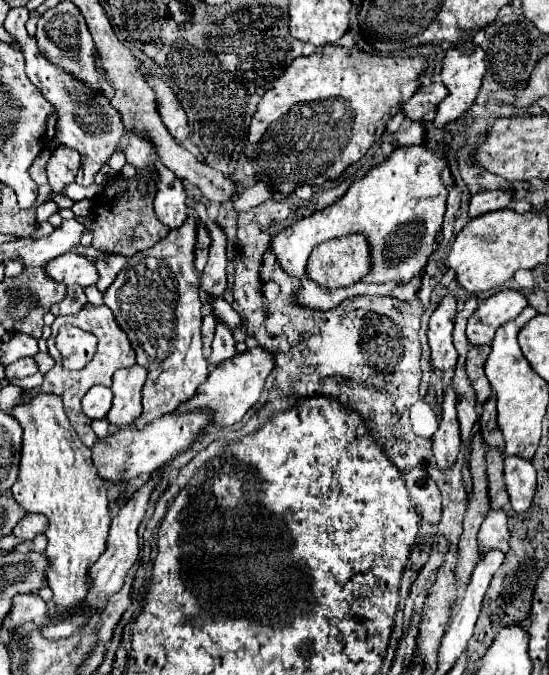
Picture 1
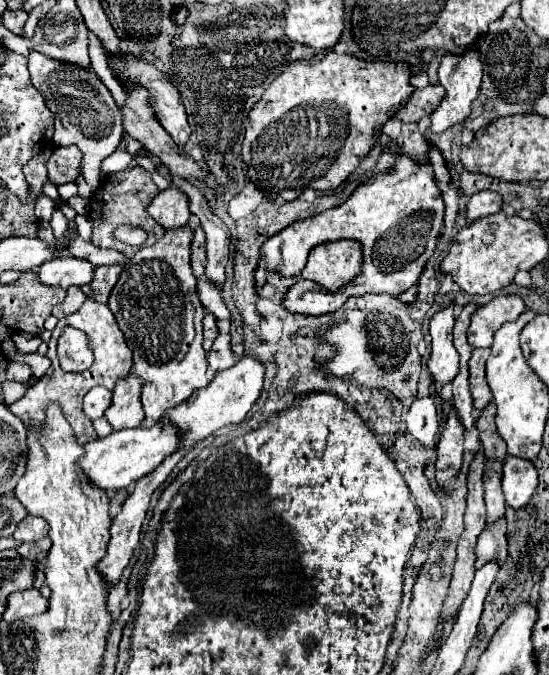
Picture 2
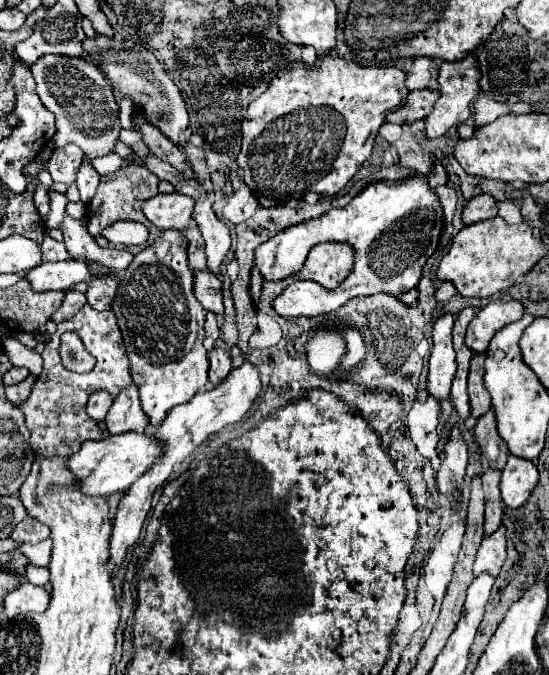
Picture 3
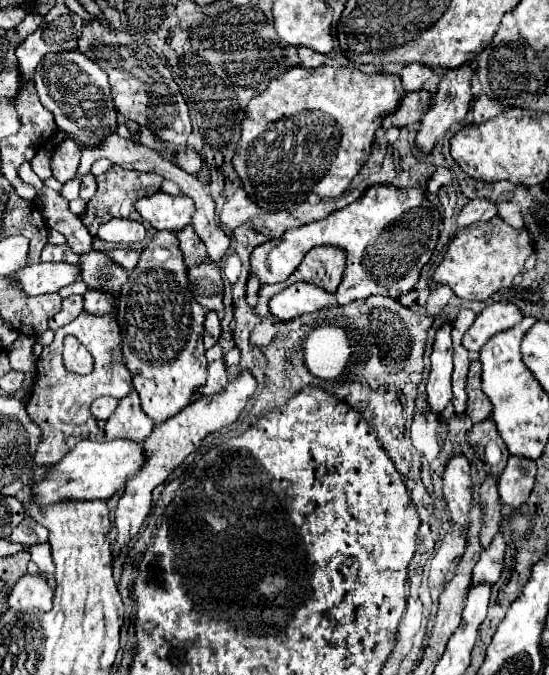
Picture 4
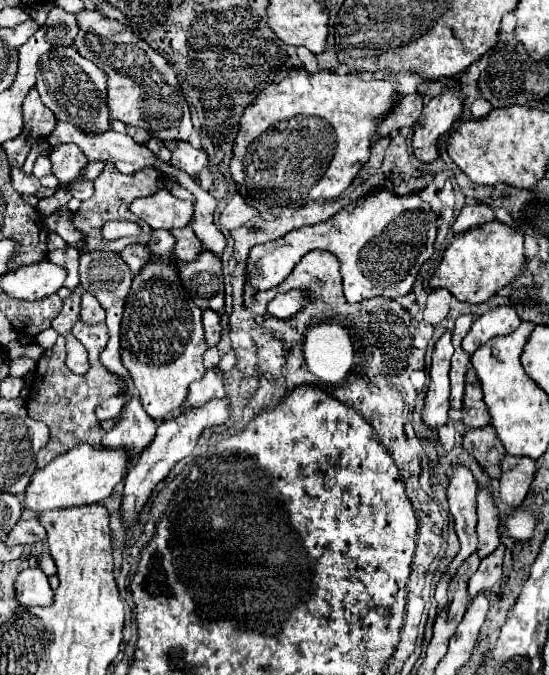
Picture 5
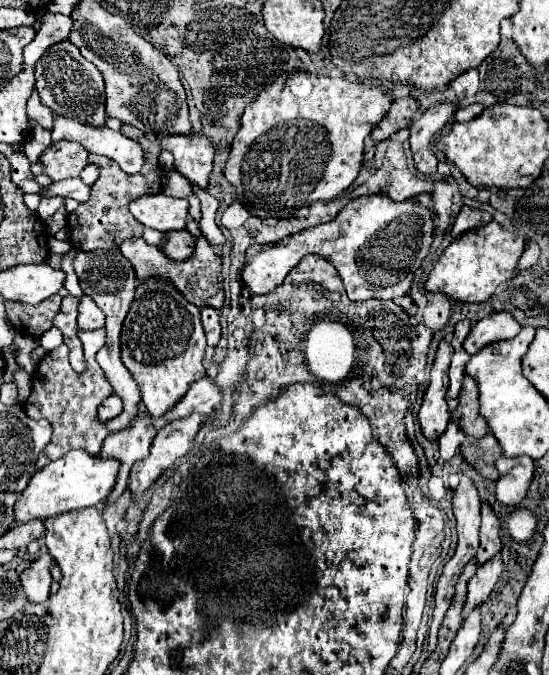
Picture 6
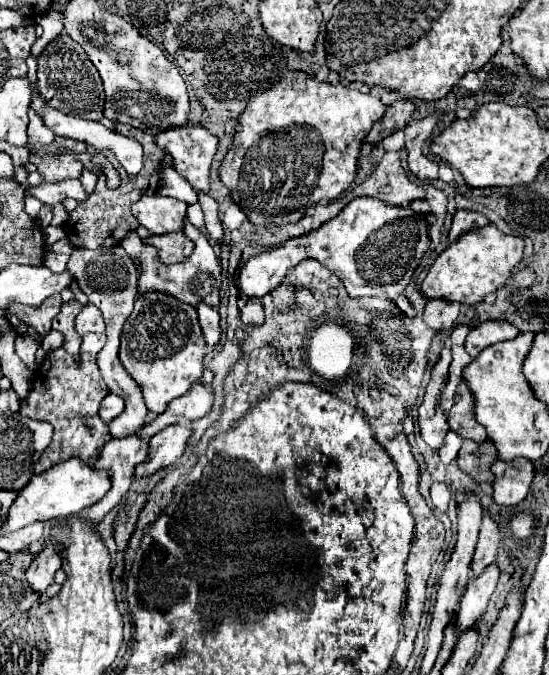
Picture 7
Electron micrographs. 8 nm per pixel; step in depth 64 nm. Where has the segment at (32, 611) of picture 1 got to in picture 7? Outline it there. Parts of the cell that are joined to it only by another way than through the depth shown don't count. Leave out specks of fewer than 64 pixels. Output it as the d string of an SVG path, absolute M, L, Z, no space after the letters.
M48 540L44 550L32 560L30 568L26 570L26 580L34 592L40 594L40 598L46 596L46 588L54 582L54 572L62 566L58 550Z

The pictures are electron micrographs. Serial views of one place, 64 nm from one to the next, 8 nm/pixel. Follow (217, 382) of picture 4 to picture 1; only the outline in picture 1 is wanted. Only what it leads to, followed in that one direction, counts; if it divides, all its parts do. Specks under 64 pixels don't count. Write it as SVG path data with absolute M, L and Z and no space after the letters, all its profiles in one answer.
M218 318L218 328L216 328L216 336L212 340L212 354L210 354L212 366L216 366L222 360L228 360L232 354L236 354L236 348L234 346L236 346L236 342L232 338L232 332Z

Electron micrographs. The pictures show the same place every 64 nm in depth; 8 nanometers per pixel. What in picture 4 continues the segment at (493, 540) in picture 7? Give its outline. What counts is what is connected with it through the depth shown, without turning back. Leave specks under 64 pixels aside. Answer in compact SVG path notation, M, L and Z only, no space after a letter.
M488 474L478 490L478 502L482 506L482 520L484 526L480 530L480 542L486 548L494 534L500 528L500 496L498 496L498 488L496 488L496 476Z

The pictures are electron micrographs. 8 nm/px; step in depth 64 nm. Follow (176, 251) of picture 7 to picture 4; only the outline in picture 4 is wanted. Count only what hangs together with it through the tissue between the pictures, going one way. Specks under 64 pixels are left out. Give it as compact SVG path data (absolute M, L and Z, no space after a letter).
M192 226L180 230L176 236L178 236L180 250L182 250L184 260L186 260L188 266L198 266L198 264L202 264L208 258L206 252L204 252L204 242L196 236Z

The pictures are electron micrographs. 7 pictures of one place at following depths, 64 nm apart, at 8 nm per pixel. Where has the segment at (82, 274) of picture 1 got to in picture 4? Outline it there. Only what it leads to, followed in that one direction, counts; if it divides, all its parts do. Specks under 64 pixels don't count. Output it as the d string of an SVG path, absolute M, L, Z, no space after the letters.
M36 262L28 264L24 272L12 276L16 284L32 296L58 292L62 286L68 286L80 278L80 266L68 262Z

